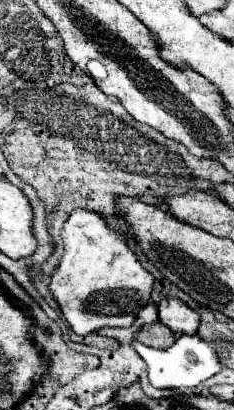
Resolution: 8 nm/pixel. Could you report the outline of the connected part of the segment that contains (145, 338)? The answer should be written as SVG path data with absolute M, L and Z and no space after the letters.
M155 322L155 324L147 324L137 332L137 340L145 346L153 346L153 348L167 348L175 342L175 334L171 330L167 330L167 326Z

